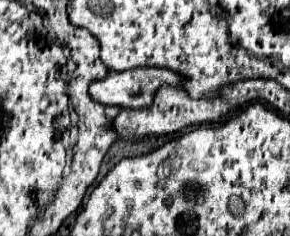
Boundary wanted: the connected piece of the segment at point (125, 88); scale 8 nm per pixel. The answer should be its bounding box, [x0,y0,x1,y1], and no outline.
[88,68,184,108]

